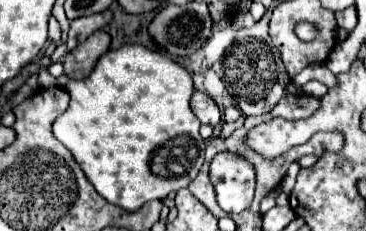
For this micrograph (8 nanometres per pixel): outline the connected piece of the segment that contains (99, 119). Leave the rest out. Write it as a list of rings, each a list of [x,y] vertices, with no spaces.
[[[124,44],[120,46],[118,50],[108,50],[106,54],[102,54],[102,58],[98,60],[96,68],[92,70],[92,74],[84,80],[70,80],[66,86],[64,86],[70,94],[70,106],[68,110],[54,122],[52,126],[52,132],[54,136],[72,152],[72,156],[76,158],[76,162],[80,164],[80,168],[84,170],[88,182],[98,190],[98,194],[102,198],[106,198],[110,204],[116,204],[124,210],[138,210],[144,202],[148,200],[162,200],[166,198],[170,192],[176,192],[180,188],[186,188],[194,178],[196,174],[200,172],[202,168],[202,162],[204,162],[204,140],[202,136],[198,134],[198,128],[200,128],[200,120],[194,116],[194,112],[190,110],[190,96],[194,92],[194,84],[192,84],[192,76],[186,68],[182,68],[178,62],[174,62],[168,54],[164,52],[156,52],[156,50],[148,50],[146,46],[140,46],[140,44]]]

